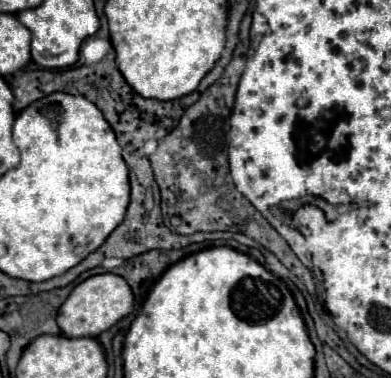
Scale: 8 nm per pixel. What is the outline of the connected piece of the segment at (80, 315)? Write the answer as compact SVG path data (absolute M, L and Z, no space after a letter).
M97 274L73 288L69 298L59 308L57 324L67 338L81 338L81 336L97 338L101 332L109 330L121 318L125 318L131 310L133 310L133 292L125 282L125 278L117 274Z

